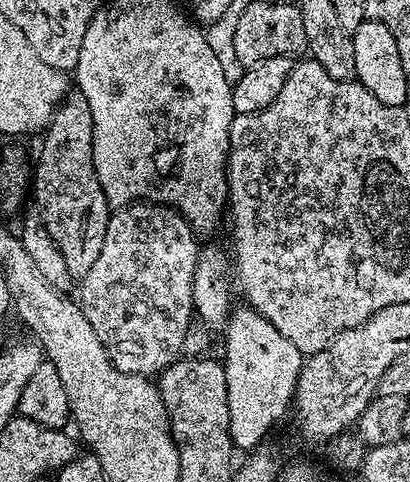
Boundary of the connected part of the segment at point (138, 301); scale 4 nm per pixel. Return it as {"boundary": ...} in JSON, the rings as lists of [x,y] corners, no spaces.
{"boundary":[[[137,203],[127,208],[121,208],[111,214],[108,233],[105,234],[104,247],[100,251],[95,264],[92,265],[92,270],[88,273],[88,277],[81,282],[80,291],[82,287],[82,299],[80,298],[80,306],[88,319],[88,323],[95,330],[96,337],[100,338],[101,344],[110,353],[110,359],[113,361],[113,364],[121,372],[154,377],[161,374],[171,364],[181,358],[185,340],[194,323],[194,277],[200,266],[198,242],[200,242],[199,238],[191,229],[190,223],[174,208],[169,208],[165,205]]]}

